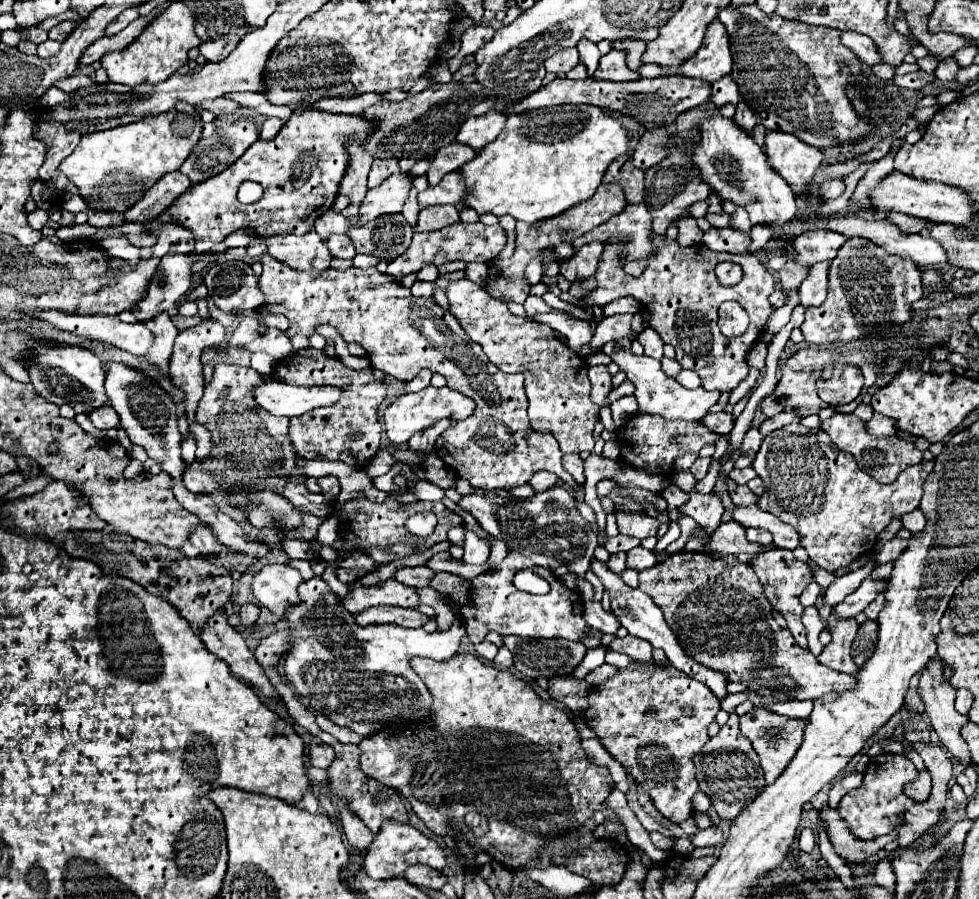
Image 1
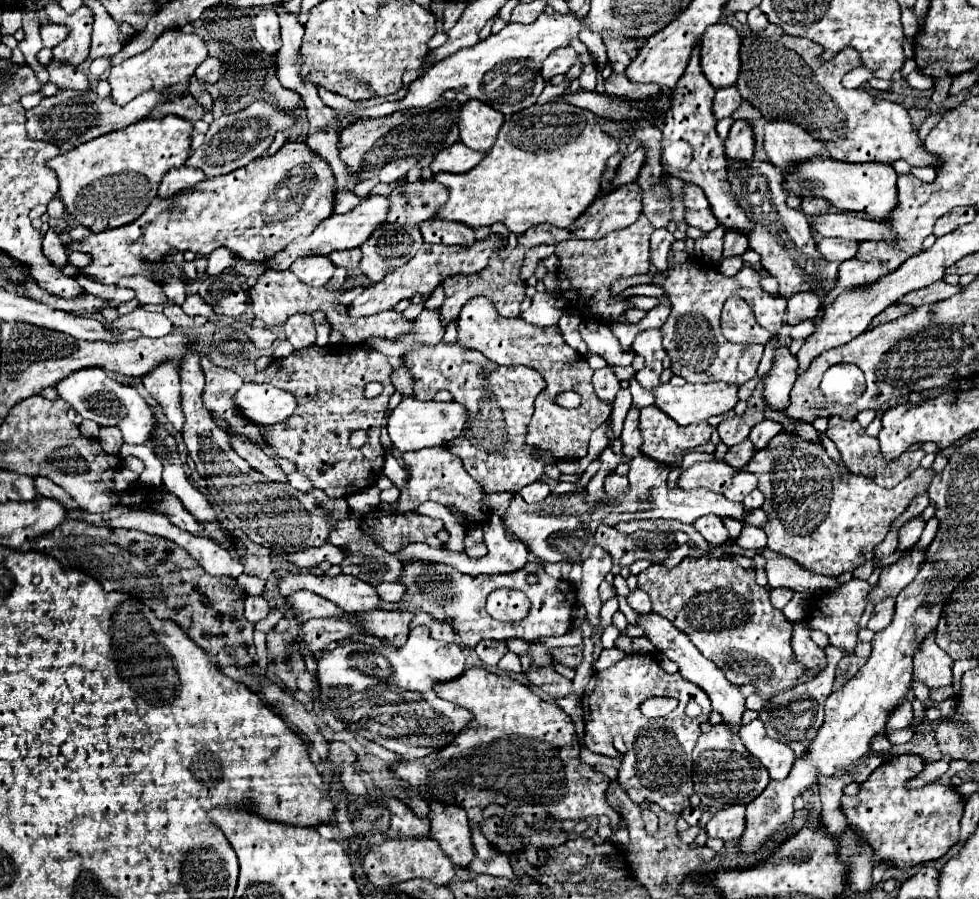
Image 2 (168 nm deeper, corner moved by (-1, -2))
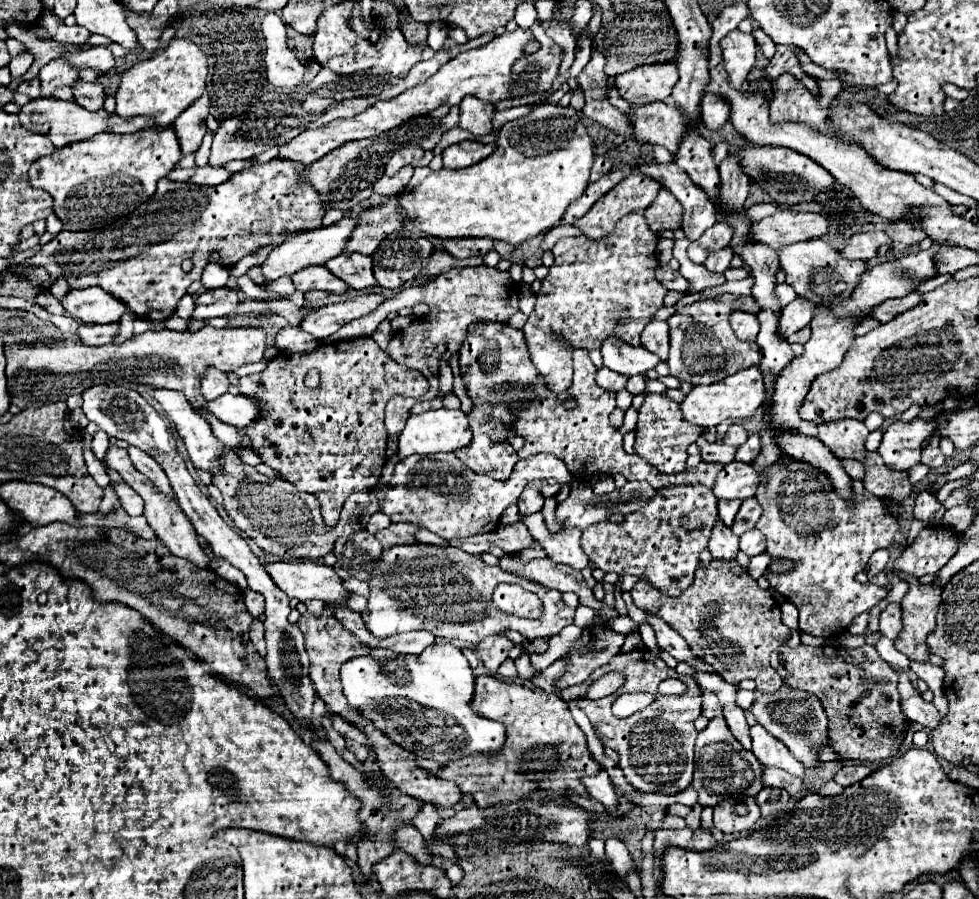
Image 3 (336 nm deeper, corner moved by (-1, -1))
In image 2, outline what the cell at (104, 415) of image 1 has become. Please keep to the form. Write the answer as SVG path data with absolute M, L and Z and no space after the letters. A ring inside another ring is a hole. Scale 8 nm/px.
M100 427L98 441L100 441L100 445L104 447L106 453L114 453L116 455L120 451L120 447L122 447L120 429L116 429L116 427Z

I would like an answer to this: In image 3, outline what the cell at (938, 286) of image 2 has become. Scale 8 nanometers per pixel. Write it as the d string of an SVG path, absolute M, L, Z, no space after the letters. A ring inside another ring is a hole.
M912 292L912 294L904 296L904 298L884 300L884 302L878 304L876 308L870 308L870 310L866 312L866 316L868 316L868 318L874 318L874 320L878 320L878 322L890 322L890 320L896 318L898 314L902 314L902 312L906 312L908 308L916 306L916 304L920 302L920 298L922 298L922 294Z

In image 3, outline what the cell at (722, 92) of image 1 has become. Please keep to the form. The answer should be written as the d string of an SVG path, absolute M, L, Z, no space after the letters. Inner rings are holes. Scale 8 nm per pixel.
M704 94L704 100L700 100L700 120L704 120L708 130L718 130L728 120L728 104L714 94Z

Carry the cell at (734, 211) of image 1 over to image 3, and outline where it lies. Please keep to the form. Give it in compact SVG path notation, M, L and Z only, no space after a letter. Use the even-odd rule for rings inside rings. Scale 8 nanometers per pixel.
M718 250L718 252L710 254L710 256L708 256L708 260L704 262L704 268L706 268L706 270L710 270L710 272L724 274L724 272L728 270L730 262L732 262L732 258L728 258L728 256L732 256L728 250Z

